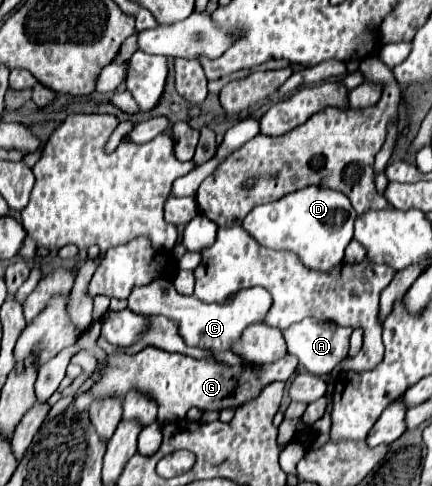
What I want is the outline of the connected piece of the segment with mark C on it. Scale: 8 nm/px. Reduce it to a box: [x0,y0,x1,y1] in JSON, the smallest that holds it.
[128,279,270,351]

